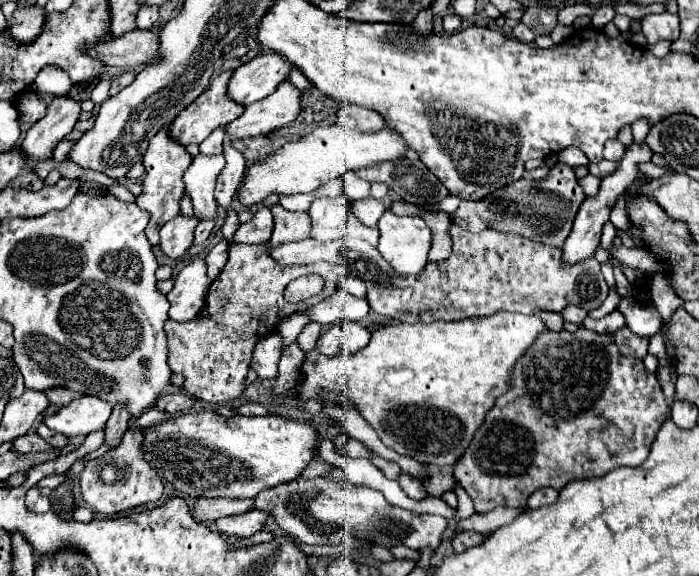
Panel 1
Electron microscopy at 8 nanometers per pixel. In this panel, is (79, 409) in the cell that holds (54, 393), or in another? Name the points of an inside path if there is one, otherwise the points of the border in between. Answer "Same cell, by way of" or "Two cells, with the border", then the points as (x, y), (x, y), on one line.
Two cells, with the border (44, 416), (56, 414), (57, 412), (59, 412), (59, 410), (61, 410), (61, 408), (64, 408), (73, 400), (79, 399), (81, 396), (84, 395)

